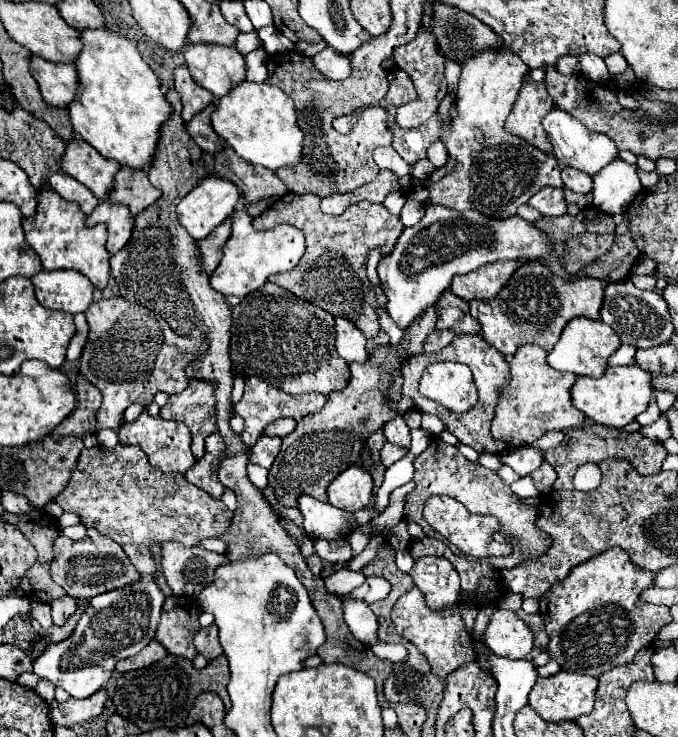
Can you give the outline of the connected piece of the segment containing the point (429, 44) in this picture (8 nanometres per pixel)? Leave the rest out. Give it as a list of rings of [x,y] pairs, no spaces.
[[[420,27],[416,39],[412,39],[408,45],[404,47],[398,47],[394,51],[394,61],[400,69],[404,69],[416,91],[418,91],[418,99],[402,105],[398,111],[396,111],[396,122],[403,128],[415,128],[422,124],[425,120],[429,119],[436,113],[440,101],[446,97],[446,81],[444,81],[444,59],[442,55],[438,53],[438,47],[436,47],[436,39],[430,35],[428,29]]]

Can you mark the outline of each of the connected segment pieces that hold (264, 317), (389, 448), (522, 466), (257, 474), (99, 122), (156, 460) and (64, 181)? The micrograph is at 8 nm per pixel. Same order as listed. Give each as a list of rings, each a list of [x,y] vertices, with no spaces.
[[[266,283],[264,287],[260,287],[260,291],[246,295],[240,305],[232,307],[232,361],[244,369],[246,377],[260,377],[268,385],[278,387],[290,395],[330,395],[332,391],[346,387],[350,379],[348,363],[344,363],[344,359],[336,355],[334,317],[328,311],[288,293],[274,283]]]
[[[384,443],[382,449],[380,449],[380,463],[384,467],[390,467],[392,463],[396,463],[404,455],[406,455],[406,449],[402,449],[398,445],[392,445],[392,443]]]
[[[516,447],[500,453],[500,461],[510,465],[518,475],[530,475],[540,467],[540,463],[544,461],[544,455],[534,447]]]
[[[248,465],[248,477],[250,481],[258,487],[258,489],[264,489],[268,485],[268,469],[262,469],[260,465]]]
[[[82,29],[80,41],[82,51],[74,63],[78,91],[76,99],[68,105],[74,133],[100,155],[116,159],[120,165],[134,169],[150,165],[160,139],[160,125],[172,111],[156,73],[142,59],[136,45],[116,31]]]
[[[142,411],[142,415],[136,421],[122,425],[118,431],[118,439],[122,445],[138,445],[142,451],[146,451],[150,463],[164,473],[172,473],[172,471],[184,473],[184,471],[188,471],[188,467],[192,467],[192,463],[196,463],[196,459],[190,451],[188,427],[184,423],[178,423],[178,421],[150,417],[146,411]]]
[[[54,173],[50,177],[50,187],[66,201],[74,201],[80,205],[80,209],[88,215],[96,205],[98,205],[98,199],[82,185],[78,183],[74,177],[66,175],[66,173]]]

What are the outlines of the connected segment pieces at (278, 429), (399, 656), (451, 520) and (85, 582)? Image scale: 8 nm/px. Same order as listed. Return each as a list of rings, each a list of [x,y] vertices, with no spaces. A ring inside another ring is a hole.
[[[278,419],[276,423],[270,423],[270,425],[266,427],[266,431],[262,431],[262,435],[270,435],[270,437],[286,437],[286,435],[292,431],[294,425],[296,425],[294,419]]]
[[[376,643],[376,645],[372,645],[372,651],[376,657],[388,659],[392,663],[406,659],[406,647],[400,643]]]
[[[428,497],[424,503],[424,511],[422,511],[426,523],[436,529],[442,537],[446,537],[450,543],[454,543],[458,549],[462,549],[466,555],[472,557],[494,557],[494,555],[510,555],[512,547],[508,541],[500,541],[494,539],[494,533],[500,533],[500,523],[490,517],[490,515],[472,515],[470,511],[466,511],[466,507],[452,499],[452,497]]]
[[[88,529],[88,535],[82,541],[72,541],[60,533],[54,543],[54,559],[50,575],[66,591],[66,595],[76,599],[90,599],[100,593],[126,587],[128,583],[140,579],[140,573],[132,567],[132,563],[124,555],[124,549],[116,547],[112,539],[108,539],[96,529]]]

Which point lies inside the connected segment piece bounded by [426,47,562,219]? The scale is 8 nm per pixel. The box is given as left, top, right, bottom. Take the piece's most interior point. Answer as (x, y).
(504, 171)

